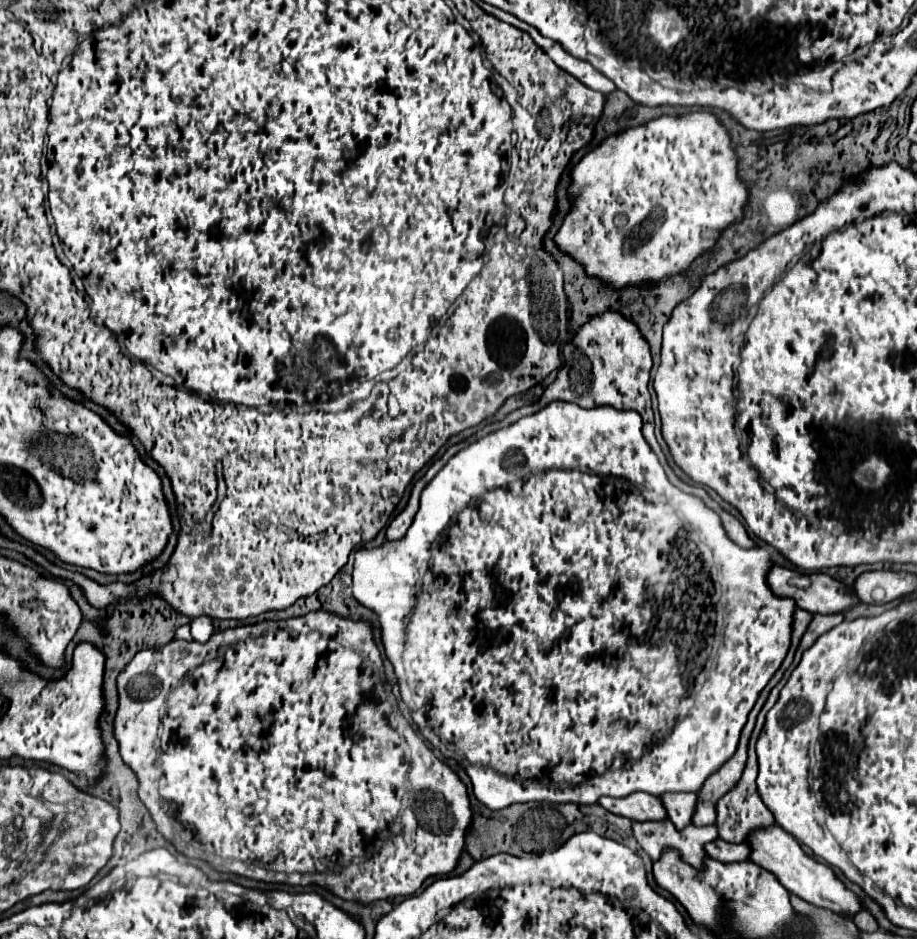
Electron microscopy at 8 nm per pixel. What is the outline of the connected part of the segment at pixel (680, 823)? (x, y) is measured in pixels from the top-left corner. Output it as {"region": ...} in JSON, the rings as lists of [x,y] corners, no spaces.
{"region":[[[672,792],[662,796],[662,804],[668,812],[670,822],[678,830],[682,830],[692,824],[692,816],[694,816],[698,800],[696,800],[696,794],[690,794],[690,792]]]}

